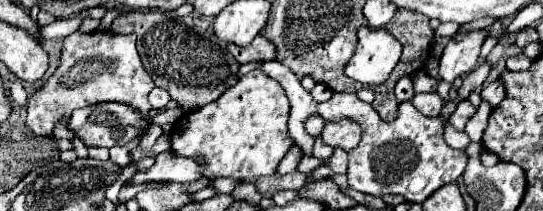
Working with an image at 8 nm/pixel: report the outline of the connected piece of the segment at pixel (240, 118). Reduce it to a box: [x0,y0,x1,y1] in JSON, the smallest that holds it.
[170,68,294,190]

